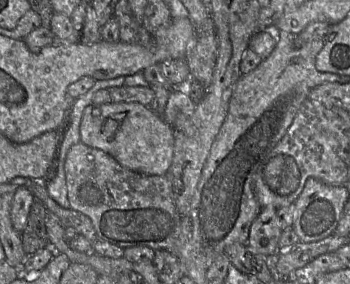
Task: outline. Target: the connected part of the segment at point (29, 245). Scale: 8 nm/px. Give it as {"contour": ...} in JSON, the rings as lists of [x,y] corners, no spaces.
{"contour":[[[37,200],[31,207],[27,225],[21,233],[21,241],[26,256],[46,247],[51,247],[45,226],[47,209]]]}

